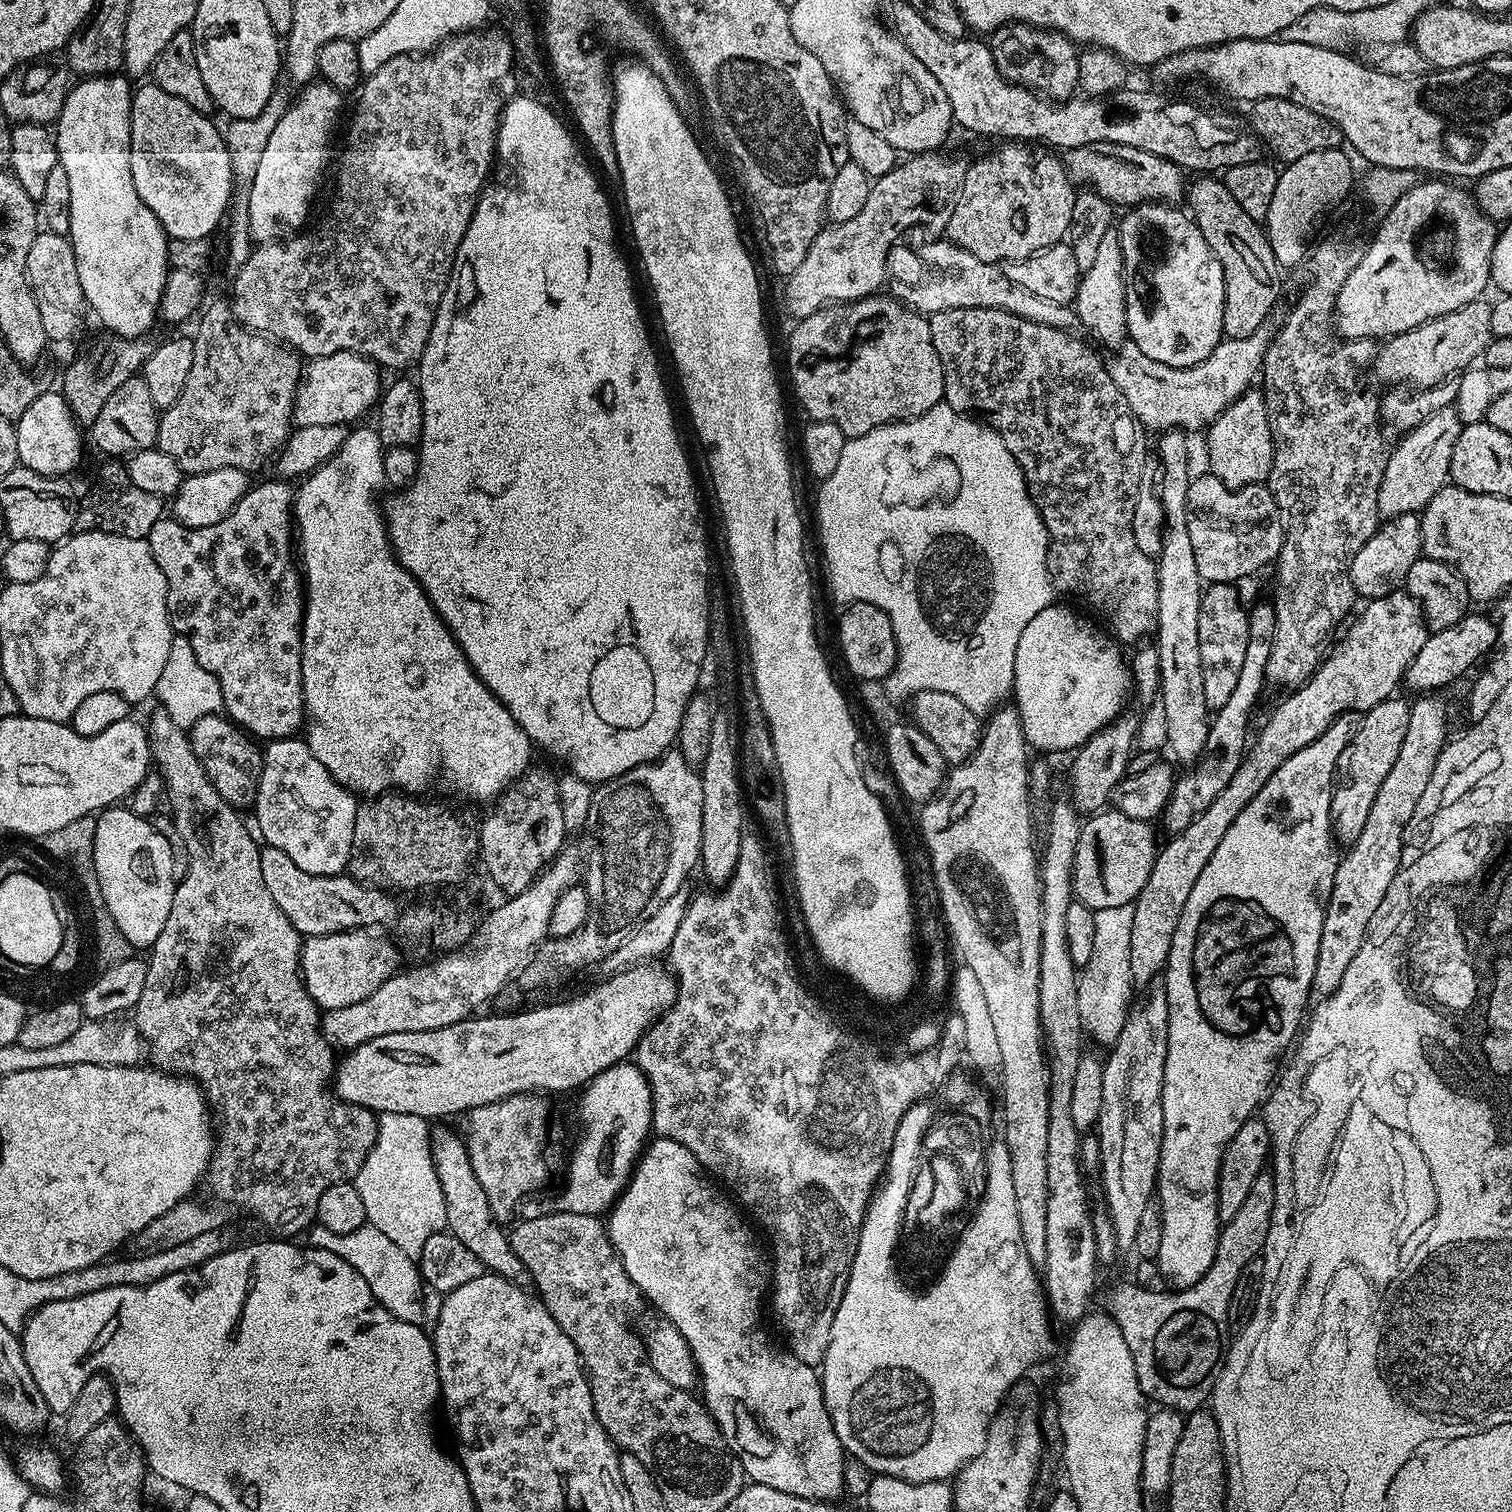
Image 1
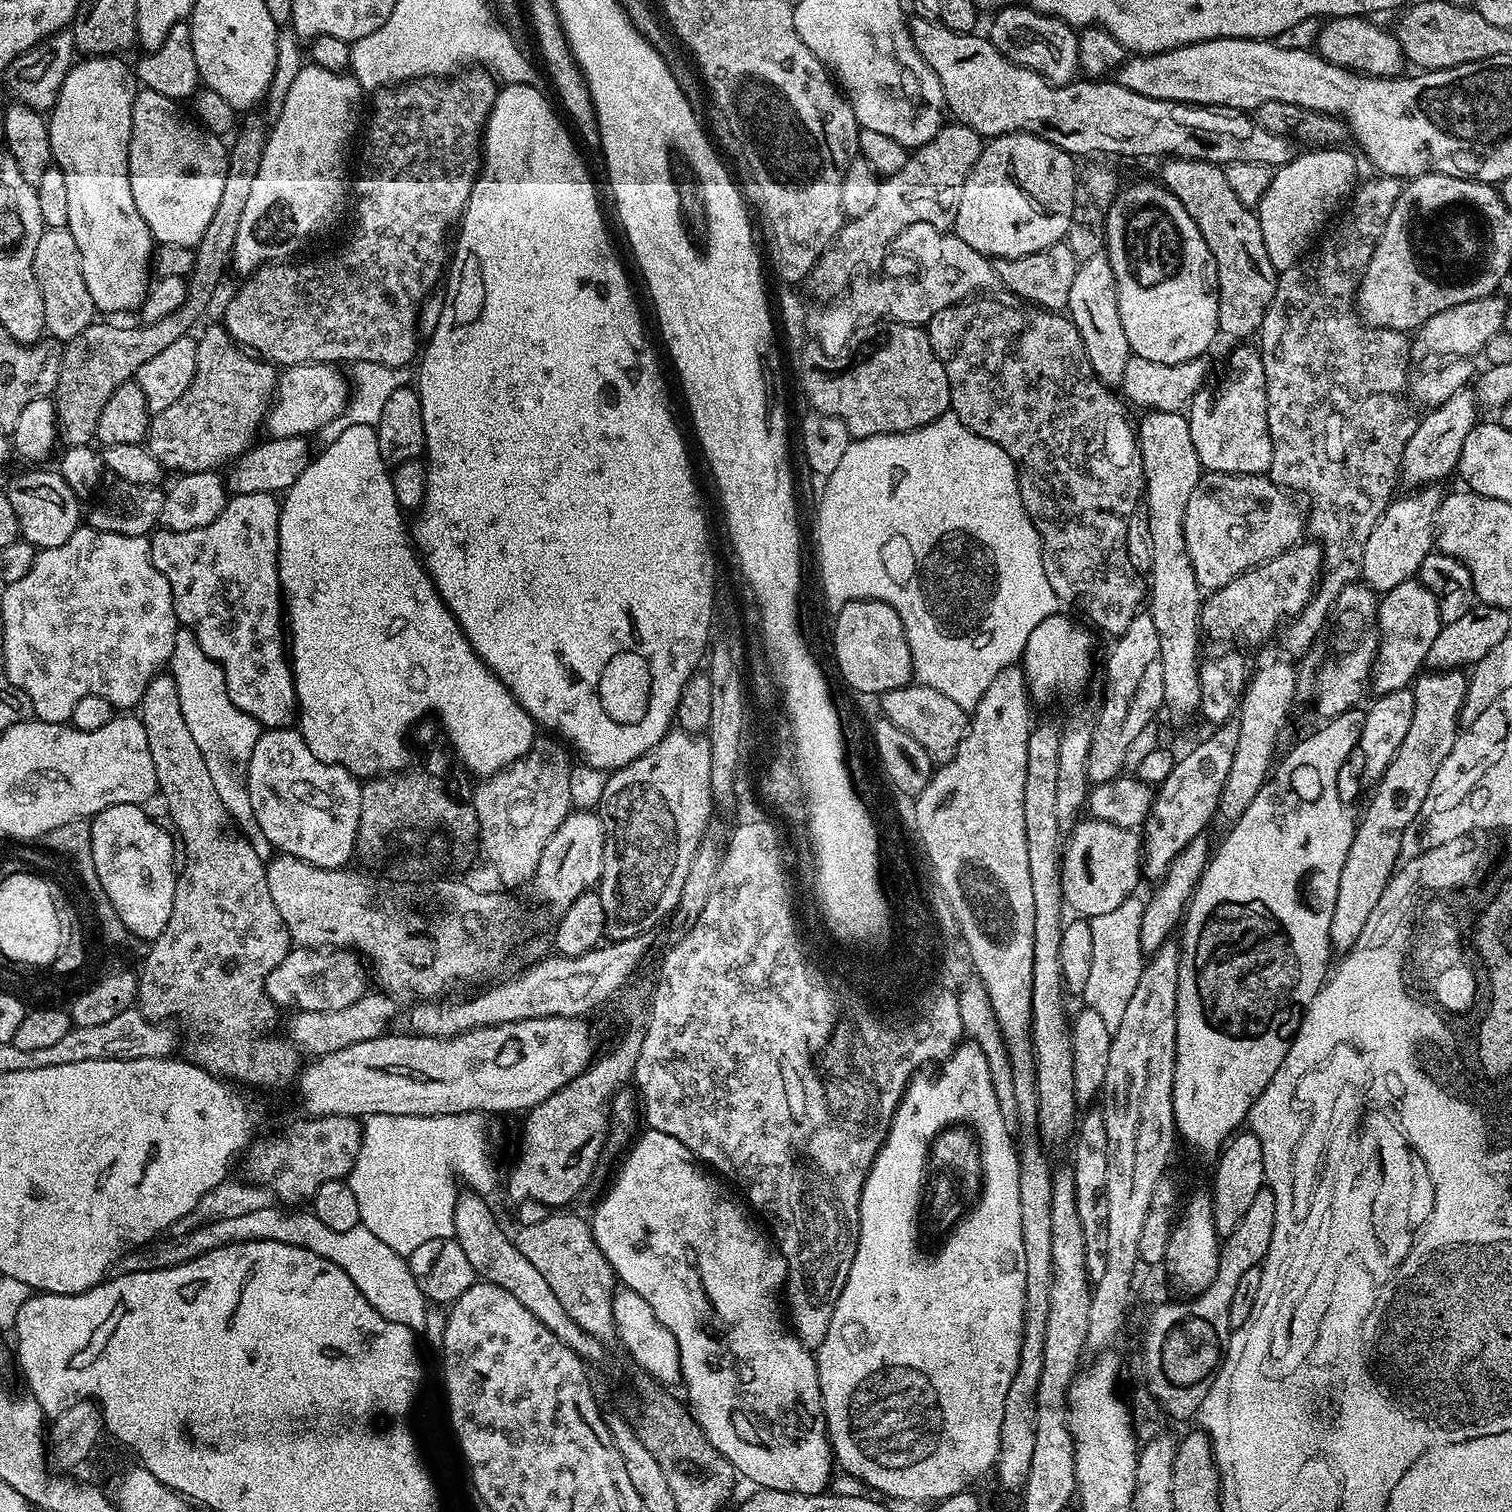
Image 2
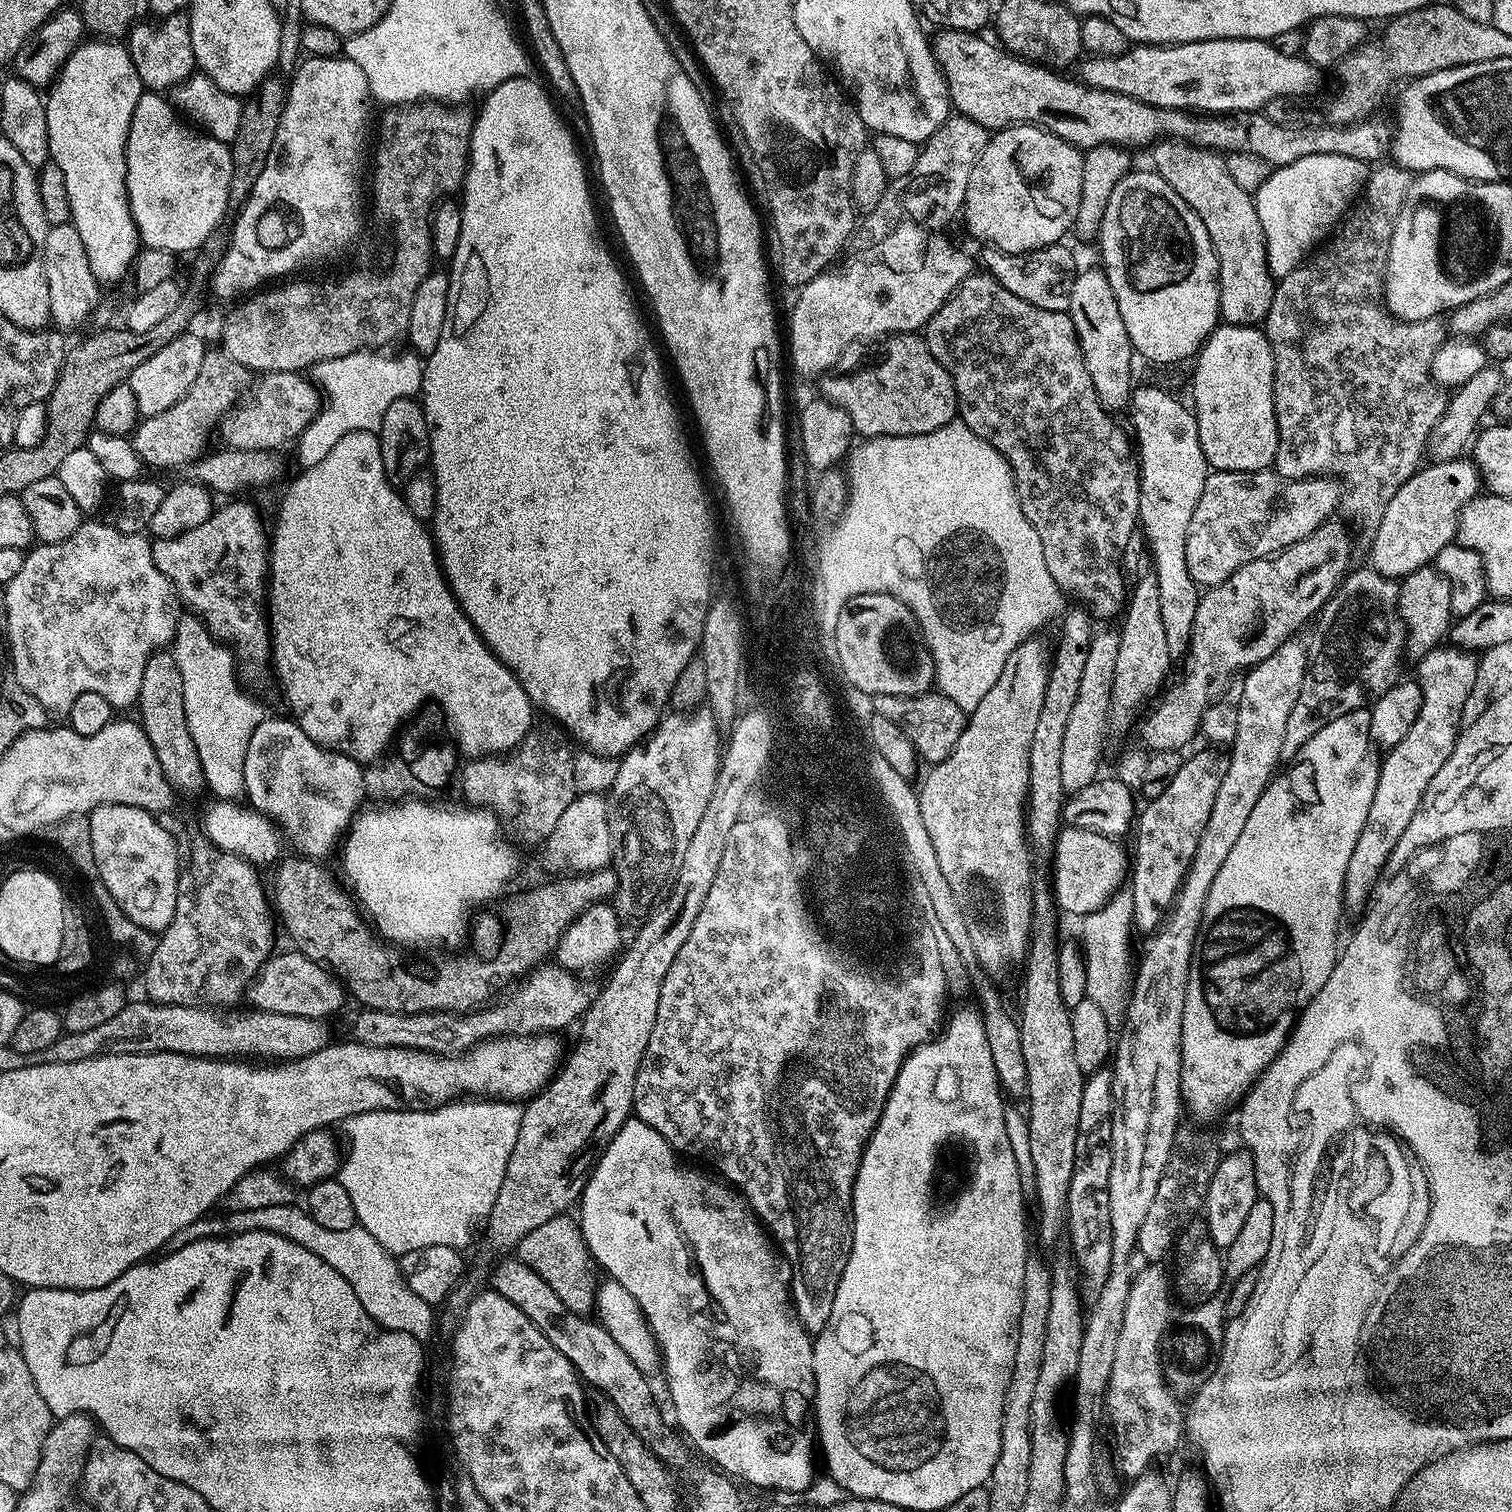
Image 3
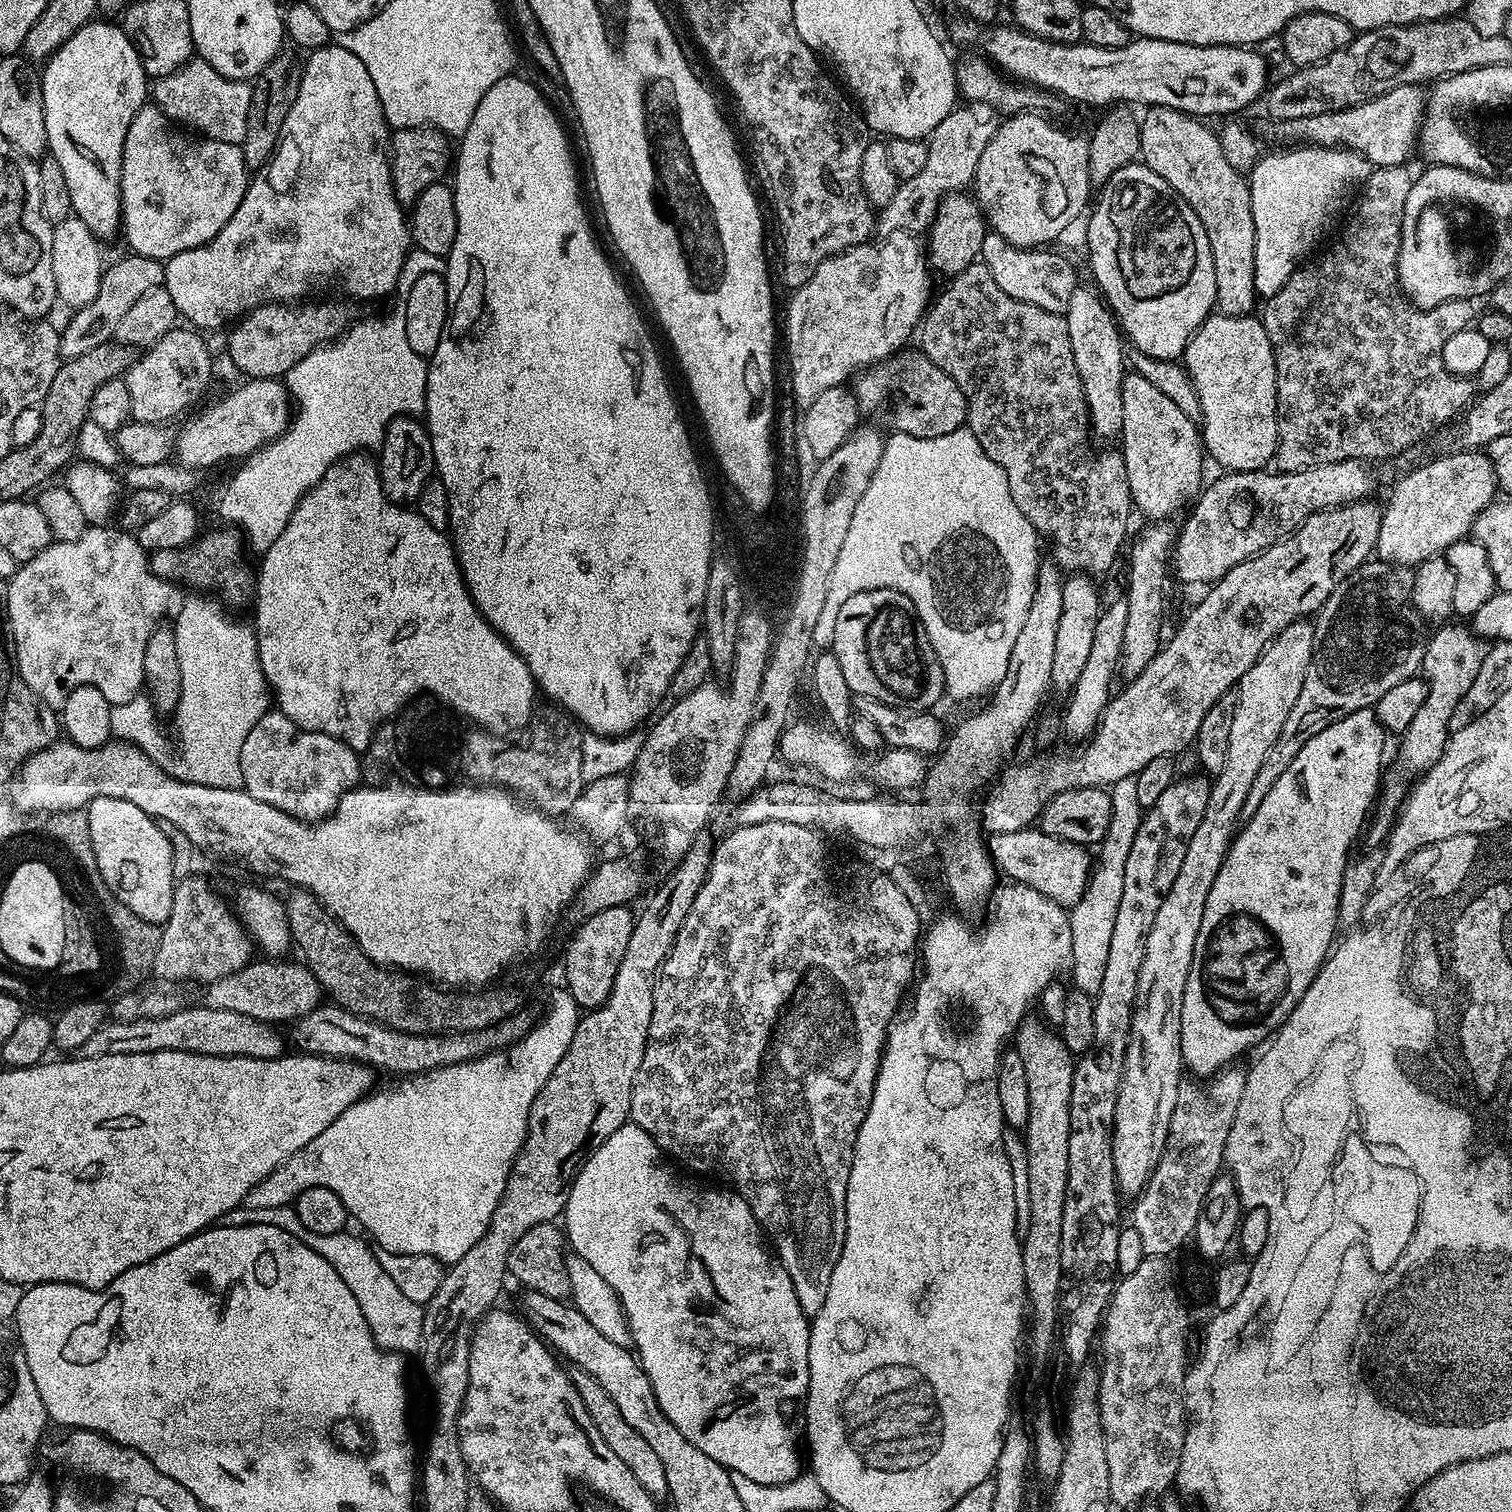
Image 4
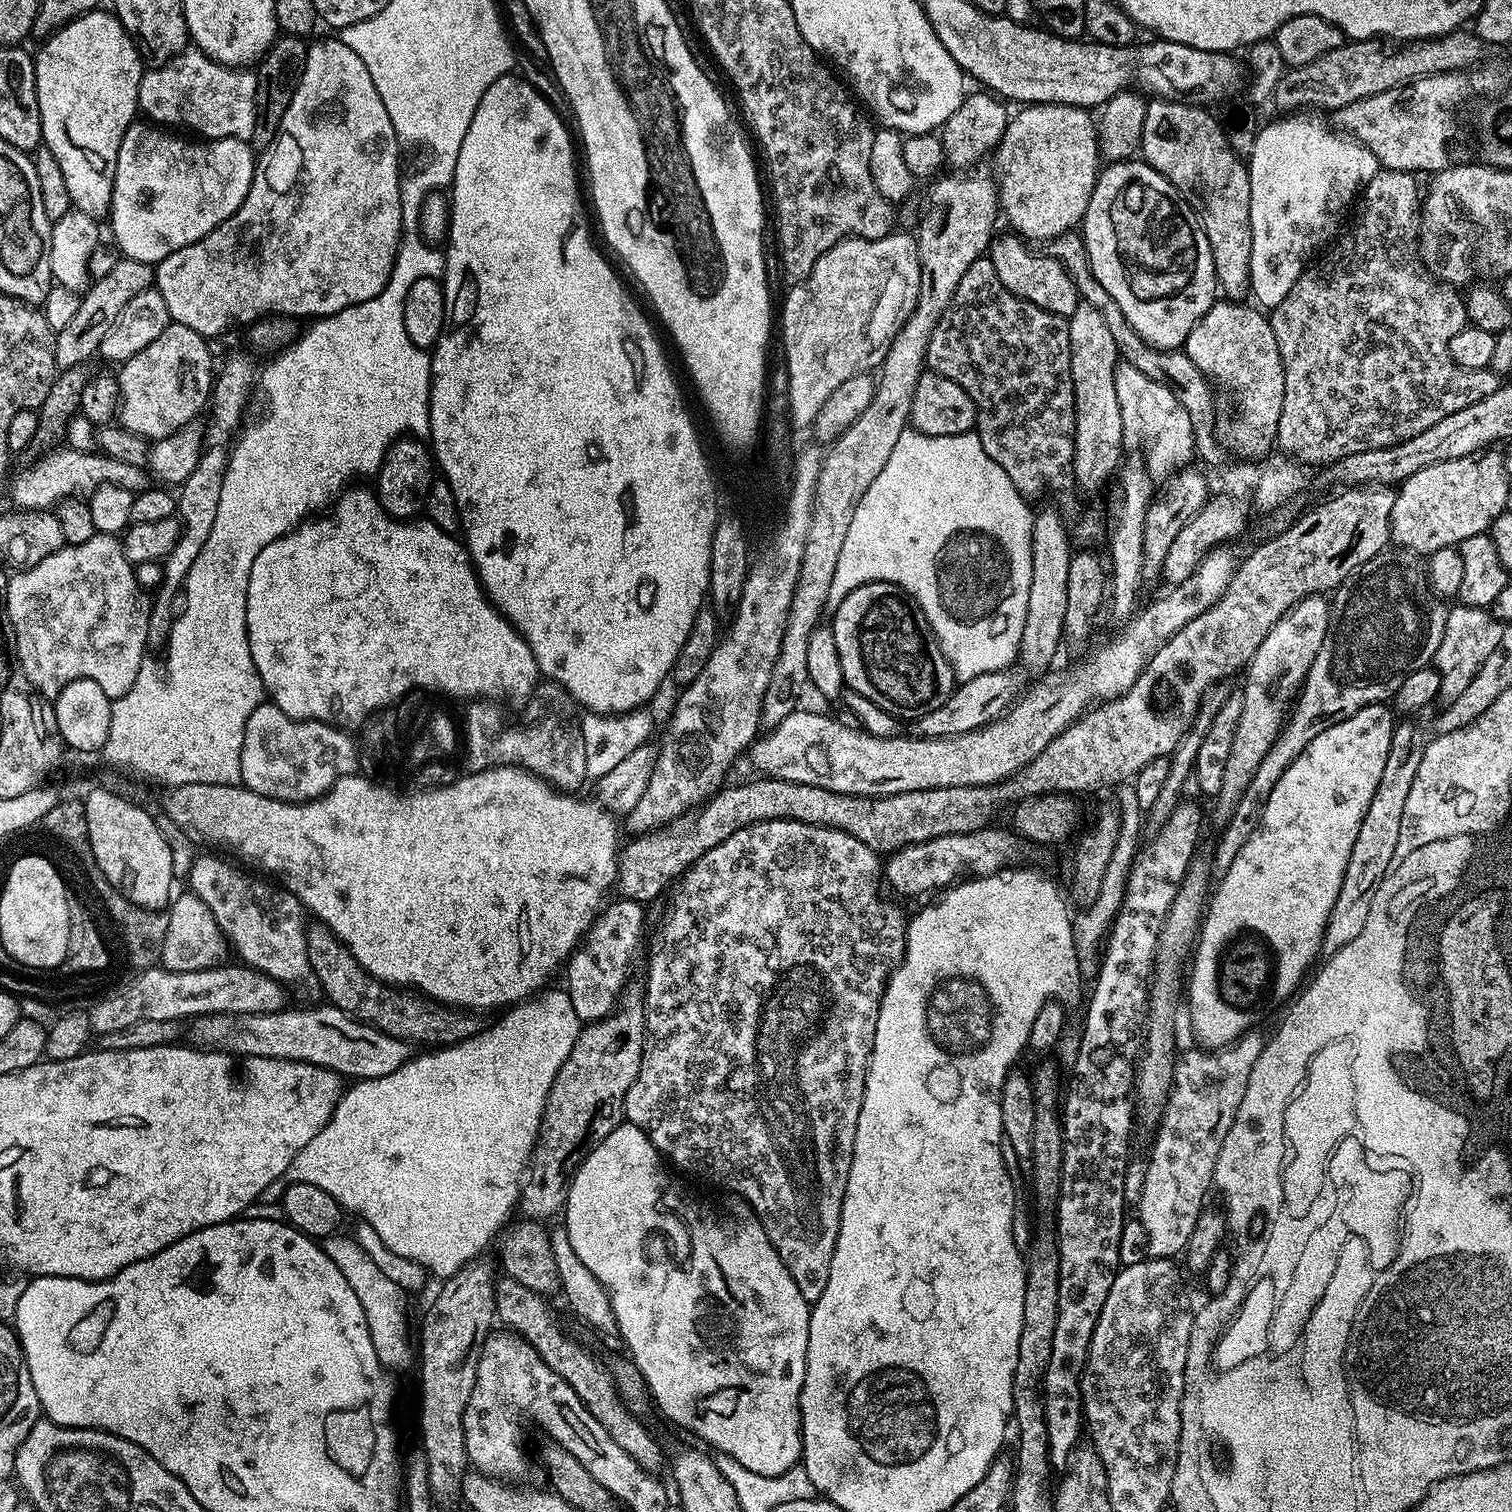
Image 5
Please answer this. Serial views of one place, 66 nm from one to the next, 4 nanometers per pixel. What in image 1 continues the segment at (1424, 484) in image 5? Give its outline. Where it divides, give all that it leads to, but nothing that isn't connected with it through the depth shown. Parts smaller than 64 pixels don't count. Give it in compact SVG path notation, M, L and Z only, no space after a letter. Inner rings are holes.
M1402 514L1385 519L1377 527L1376 533L1362 546L1362 550L1358 550L1358 554L1354 554L1354 562L1350 566L1350 582L1354 586L1357 597L1363 598L1365 601L1377 600L1397 591L1410 574L1410 566L1414 566L1414 562L1421 559L1421 556L1419 515Z

